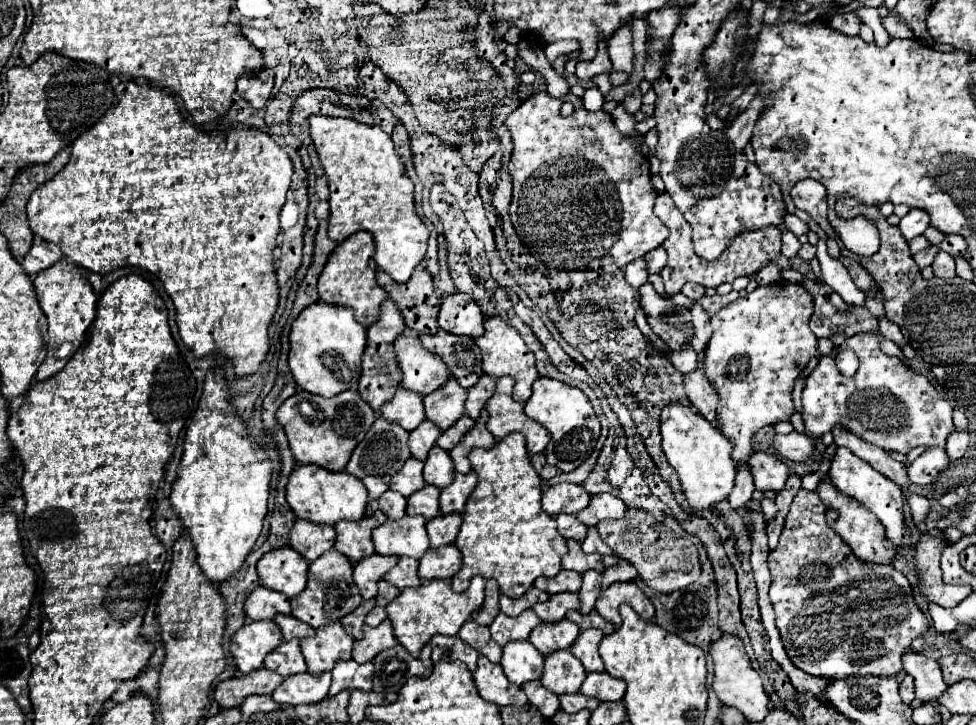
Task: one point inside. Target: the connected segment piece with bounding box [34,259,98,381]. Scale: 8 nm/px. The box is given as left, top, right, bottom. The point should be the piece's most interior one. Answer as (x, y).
(66, 297)

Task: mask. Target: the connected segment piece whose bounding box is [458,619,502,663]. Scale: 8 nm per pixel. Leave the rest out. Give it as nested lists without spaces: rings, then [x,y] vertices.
[[[472,619],[466,621],[458,633],[458,637],[468,643],[470,647],[474,647],[478,653],[482,653],[484,657],[488,657],[492,663],[500,663],[502,657],[502,647],[496,645],[496,641],[492,641],[488,627],[482,627],[478,623],[474,623]]]

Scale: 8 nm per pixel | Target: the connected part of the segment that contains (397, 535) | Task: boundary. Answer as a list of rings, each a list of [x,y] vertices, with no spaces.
[[[404,515],[400,521],[386,521],[372,531],[376,553],[380,555],[408,555],[420,559],[430,547],[426,533],[426,519]]]

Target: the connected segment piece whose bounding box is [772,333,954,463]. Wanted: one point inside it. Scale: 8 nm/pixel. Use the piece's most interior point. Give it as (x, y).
(887, 404)

